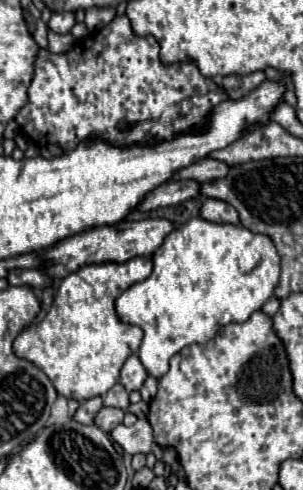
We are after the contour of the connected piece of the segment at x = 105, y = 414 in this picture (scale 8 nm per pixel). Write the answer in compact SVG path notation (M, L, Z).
M101 408L99 414L97 414L97 418L95 418L95 424L97 424L101 430L111 432L117 424L123 422L123 416L125 416L125 412L119 410L119 408Z

